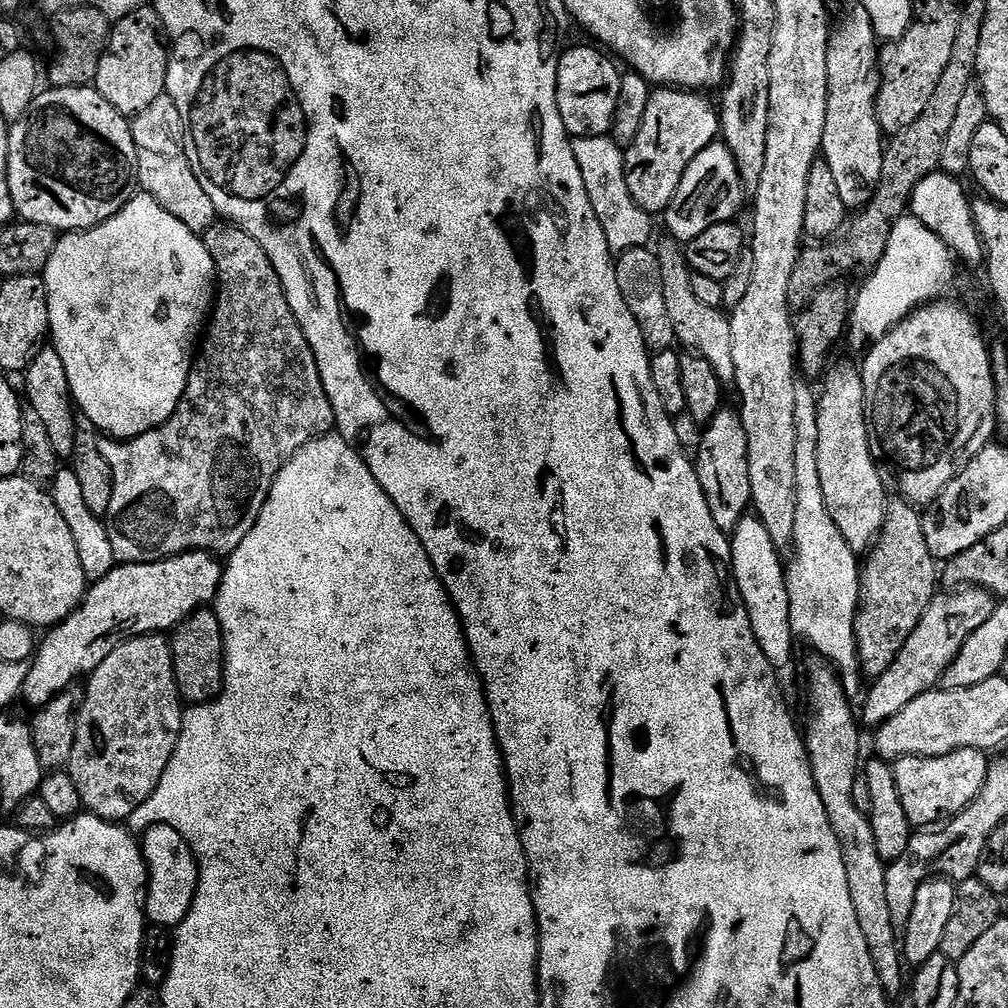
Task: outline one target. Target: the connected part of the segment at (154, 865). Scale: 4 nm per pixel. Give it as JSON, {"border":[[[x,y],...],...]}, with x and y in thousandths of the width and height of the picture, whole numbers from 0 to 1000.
{"border":[[[154,817],[141,826],[143,853],[147,857],[147,890],[143,907],[148,918],[164,923],[174,923],[188,905],[192,887],[196,883],[198,860],[190,840],[168,817]]]}

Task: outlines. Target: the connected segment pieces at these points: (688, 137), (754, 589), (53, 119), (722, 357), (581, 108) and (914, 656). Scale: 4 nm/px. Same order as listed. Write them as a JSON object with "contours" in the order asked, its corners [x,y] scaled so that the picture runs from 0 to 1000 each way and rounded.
{"contours":[[[[655,85],[641,101],[641,117],[633,129],[633,137],[619,152],[621,185],[625,185],[625,196],[637,204],[637,208],[658,212],[665,204],[685,161],[700,149],[714,135],[714,113],[709,102],[697,99],[690,89],[676,89]]],[[[749,511],[738,512],[724,530],[724,535],[726,568],[736,589],[736,597],[744,609],[748,633],[754,636],[756,649],[760,649],[767,663],[777,665],[786,655],[786,639],[788,640],[784,621],[784,593],[778,576],[779,561],[770,547],[768,538],[764,538],[764,530],[760,530],[760,522],[756,522],[756,518],[751,516]]],[[[91,85],[41,90],[30,101],[30,109],[8,128],[8,184],[16,214],[23,221],[50,224],[60,232],[96,226],[137,190],[137,153],[128,116],[113,109]]],[[[659,236],[659,239],[653,242],[650,243],[649,249],[653,256],[653,264],[657,268],[657,288],[661,295],[661,309],[665,311],[665,319],[669,319],[671,341],[680,341],[684,350],[700,355],[714,380],[719,383],[725,382],[730,375],[725,316],[714,306],[700,304],[700,300],[696,300],[692,292],[688,292],[688,271],[683,264],[680,247],[666,236]]],[[[561,47],[556,53],[552,86],[554,113],[558,113],[558,121],[564,135],[568,137],[601,135],[607,130],[617,71],[616,68],[611,68],[612,61],[606,55],[600,54],[594,47],[591,48]]],[[[953,581],[930,589],[923,597],[919,609],[915,609],[911,621],[907,621],[907,629],[899,633],[899,641],[891,645],[891,653],[887,653],[883,665],[864,676],[865,684],[857,694],[856,717],[875,719],[887,712],[891,704],[903,700],[907,692],[926,686],[936,676],[942,657],[950,653],[950,645],[954,645],[958,633],[962,633],[962,629],[966,629],[966,625],[970,625],[970,621],[974,621],[974,617],[978,617],[982,609],[986,609],[988,600],[989,596],[984,588],[977,583]]]]}

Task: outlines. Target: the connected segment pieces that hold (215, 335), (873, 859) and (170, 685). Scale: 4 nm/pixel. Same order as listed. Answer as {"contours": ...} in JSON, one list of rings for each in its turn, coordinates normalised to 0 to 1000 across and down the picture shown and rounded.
{"contours":[[[[215,220],[201,231],[200,237],[204,248],[208,248],[208,256],[212,256],[216,289],[212,295],[212,305],[208,311],[208,320],[204,325],[206,346],[195,352],[183,394],[175,409],[164,421],[159,421],[132,437],[112,437],[103,435],[99,438],[101,454],[109,458],[109,466],[113,474],[113,490],[109,494],[109,506],[105,513],[109,538],[113,538],[113,550],[116,557],[128,560],[148,560],[154,556],[163,556],[167,552],[179,552],[183,548],[208,548],[215,553],[225,553],[238,541],[240,534],[248,530],[252,518],[256,518],[256,510],[264,498],[270,485],[274,471],[282,465],[282,458],[309,437],[316,433],[324,433],[330,428],[333,416],[331,407],[325,398],[323,387],[319,383],[319,375],[315,367],[315,359],[312,355],[312,347],[308,347],[308,339],[304,339],[304,331],[300,331],[300,323],[296,323],[296,315],[292,315],[292,308],[288,308],[288,300],[284,300],[284,292],[264,248],[248,236],[248,232],[229,220]]],[[[806,653],[802,659],[800,741],[808,768],[808,780],[812,784],[812,792],[815,792],[815,800],[819,800],[819,812],[823,812],[827,831],[831,831],[835,855],[839,855],[839,875],[843,878],[843,892],[847,895],[847,907],[851,907],[851,919],[855,919],[855,927],[859,930],[859,938],[863,938],[863,950],[867,950],[871,974],[882,990],[889,990],[899,980],[899,956],[895,951],[895,933],[883,911],[883,899],[879,892],[881,862],[867,836],[867,823],[863,823],[860,805],[855,801],[854,795],[853,798],[849,795],[851,763],[855,758],[854,719],[851,717],[850,707],[849,710],[845,707],[841,694],[843,690],[833,676],[833,668],[820,655]]],[[[162,630],[135,631],[124,635],[86,672],[83,700],[75,715],[73,745],[65,765],[73,772],[77,788],[90,809],[112,815],[126,814],[128,810],[153,788],[181,728],[184,699],[173,673],[171,640]]]]}

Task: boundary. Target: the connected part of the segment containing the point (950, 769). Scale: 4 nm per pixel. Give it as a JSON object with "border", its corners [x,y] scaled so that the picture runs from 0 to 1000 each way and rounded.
{"border":[[[955,742],[938,750],[897,750],[888,755],[887,772],[899,812],[907,819],[929,819],[943,813],[974,784],[980,756],[981,751],[970,742]]]}

